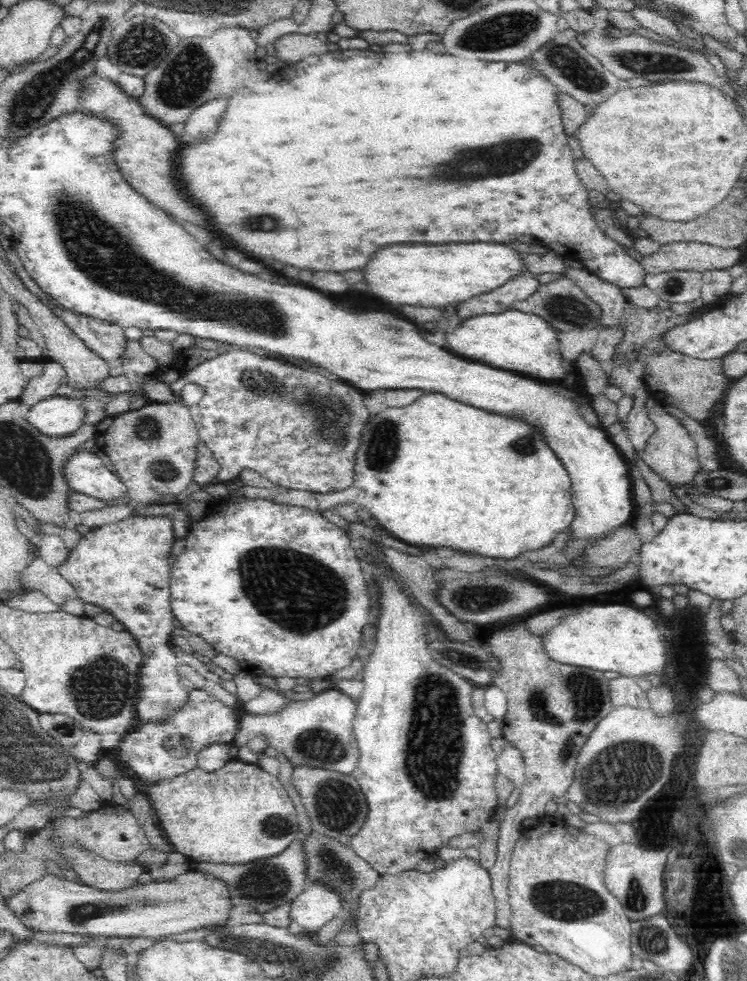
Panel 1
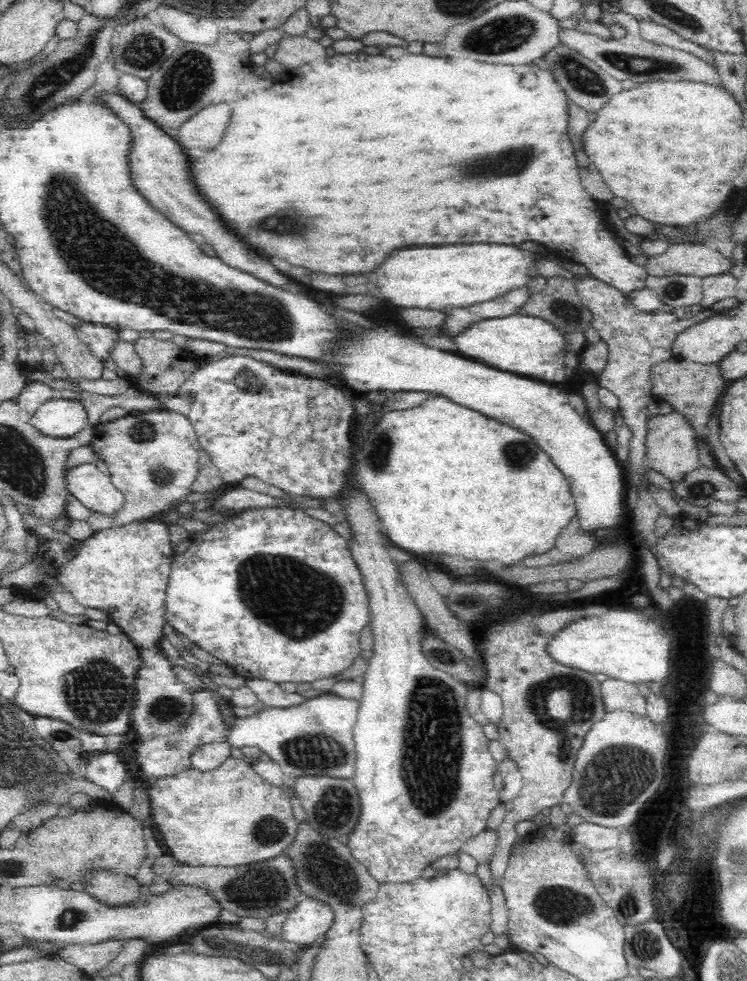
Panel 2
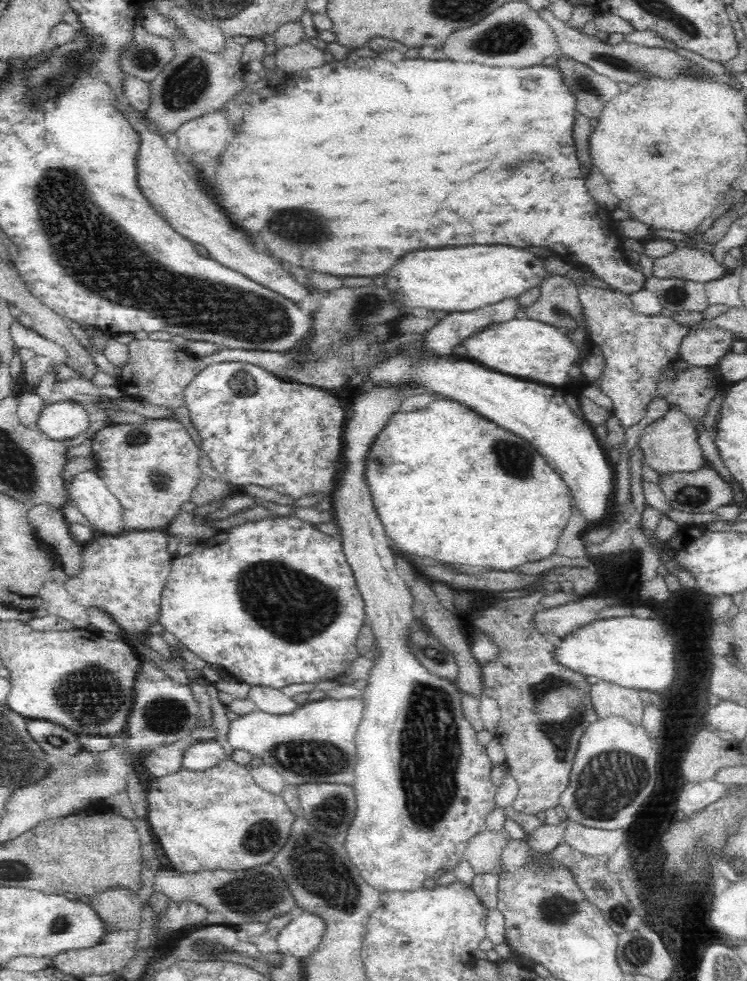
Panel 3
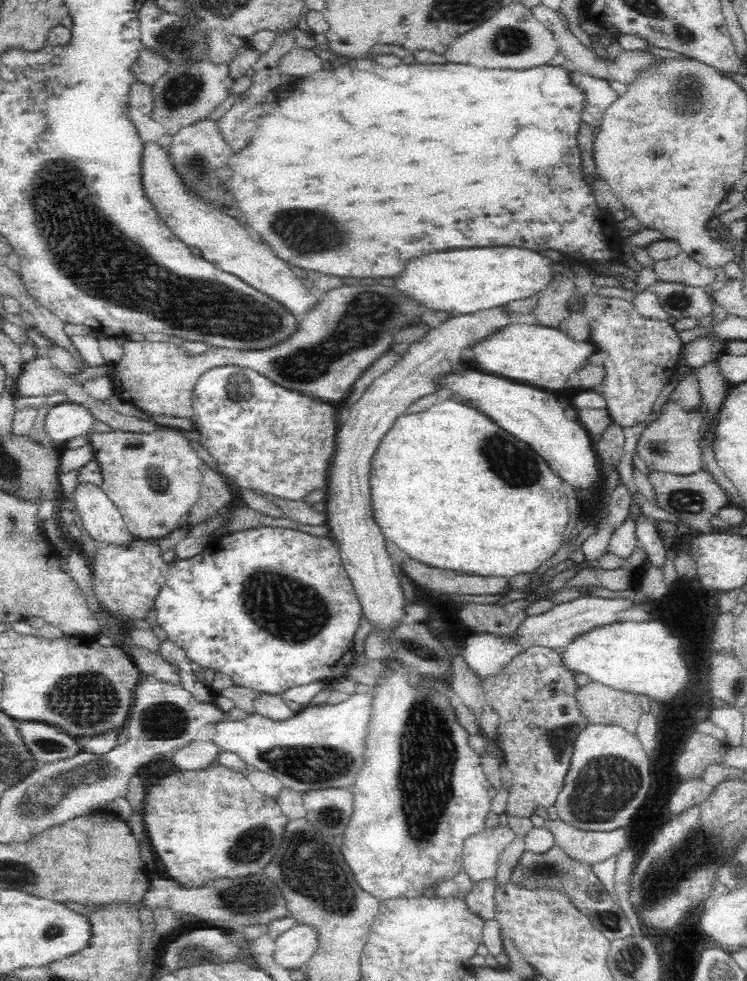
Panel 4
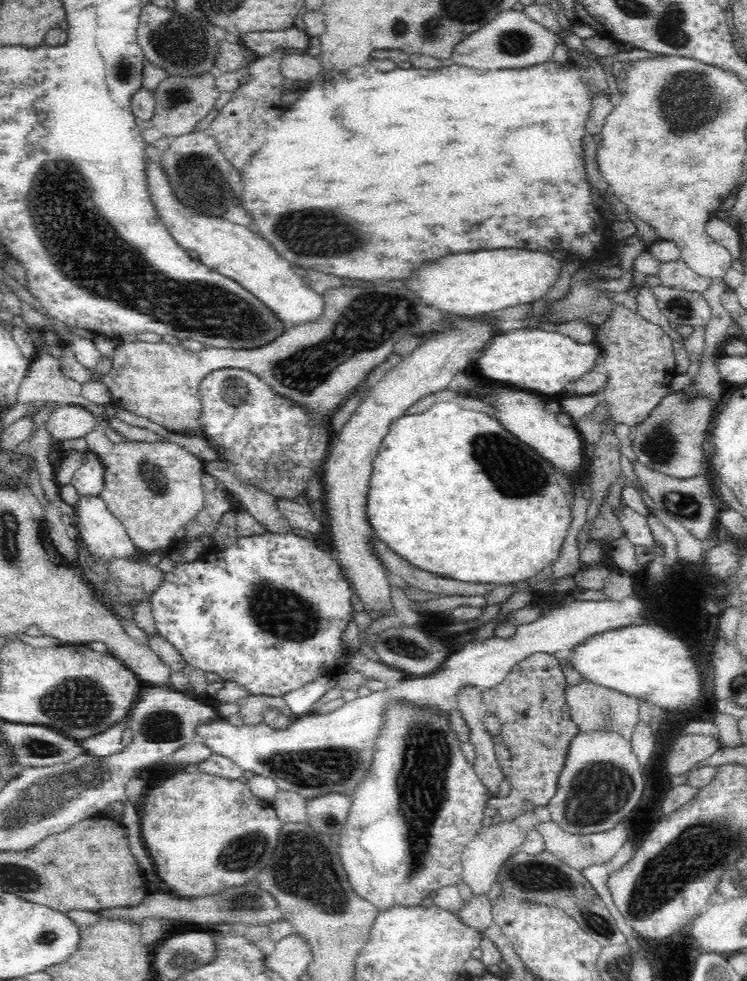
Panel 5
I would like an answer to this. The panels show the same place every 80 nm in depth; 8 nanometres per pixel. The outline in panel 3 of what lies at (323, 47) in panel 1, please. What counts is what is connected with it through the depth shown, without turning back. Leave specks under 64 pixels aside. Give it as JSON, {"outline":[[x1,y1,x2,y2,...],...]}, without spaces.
{"outline":[[304,40,293,45,282,45,274,55,276,66,287,75,308,67,320,66,327,59,323,49]]}

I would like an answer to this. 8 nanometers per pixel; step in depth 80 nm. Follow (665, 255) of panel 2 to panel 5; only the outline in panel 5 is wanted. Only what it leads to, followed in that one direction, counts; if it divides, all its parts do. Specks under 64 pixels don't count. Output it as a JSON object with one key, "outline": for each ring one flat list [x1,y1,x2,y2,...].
{"outline":[[682,258,661,262,656,275,662,285,702,294,712,284,712,277,696,273]]}

